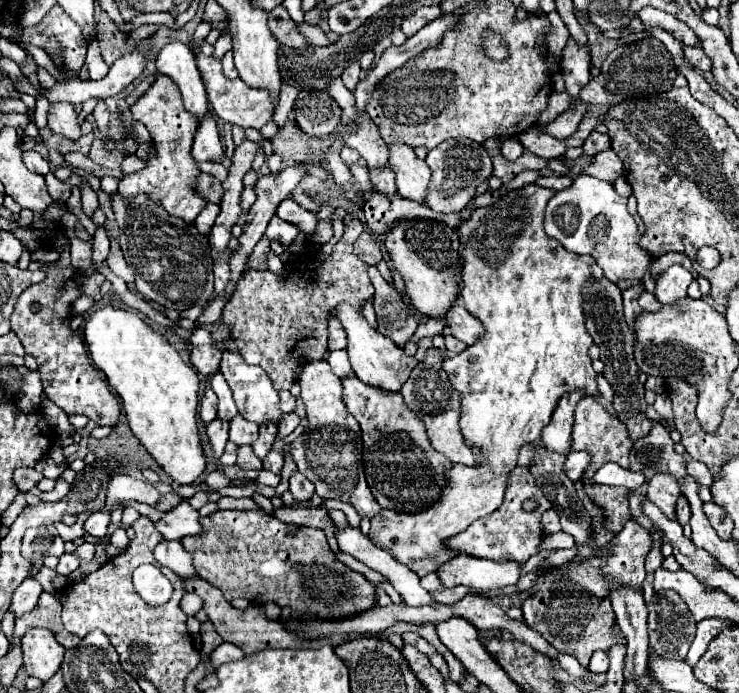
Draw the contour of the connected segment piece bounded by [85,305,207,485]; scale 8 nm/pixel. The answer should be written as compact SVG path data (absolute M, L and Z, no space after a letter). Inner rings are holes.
M111 305L95 307L95 311L85 319L85 341L95 367L107 375L111 389L121 397L133 435L141 441L141 445L149 451L149 455L157 461L157 465L175 483L181 485L195 483L207 467L197 429L199 377L195 369L183 363L177 349L171 343L167 343L163 335L155 333L139 313L125 307L111 307Z

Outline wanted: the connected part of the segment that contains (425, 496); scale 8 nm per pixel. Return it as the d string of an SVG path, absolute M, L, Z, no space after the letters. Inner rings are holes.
M345 375L341 377L343 383L343 403L351 411L351 415L359 421L361 433L363 433L363 465L367 475L367 485L377 499L377 503L383 509L395 509L401 513L415 513L431 503L435 503L443 491L445 481L445 469L451 467L449 459L445 455L433 451L425 427L419 421L419 417L405 405L401 393L389 393L389 391L377 391L375 387L369 387L357 379L357 375Z

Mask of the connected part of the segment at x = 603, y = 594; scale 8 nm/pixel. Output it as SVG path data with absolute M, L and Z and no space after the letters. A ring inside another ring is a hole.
M637 521L625 523L623 531L607 543L607 551L591 555L579 563L569 563L565 571L547 569L539 573L531 591L531 597L523 601L523 619L529 627L543 635L559 653L573 655L581 667L589 667L589 659L595 651L609 651L613 645L621 645L625 635L615 623L609 595L613 587L639 589L645 579L645 557L651 551L651 533Z

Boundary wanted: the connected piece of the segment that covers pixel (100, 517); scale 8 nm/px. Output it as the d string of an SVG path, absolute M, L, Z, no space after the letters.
M97 511L97 513L91 513L91 517L85 521L85 531L97 539L105 537L107 533L107 525L111 521L111 515L105 513L105 511Z

